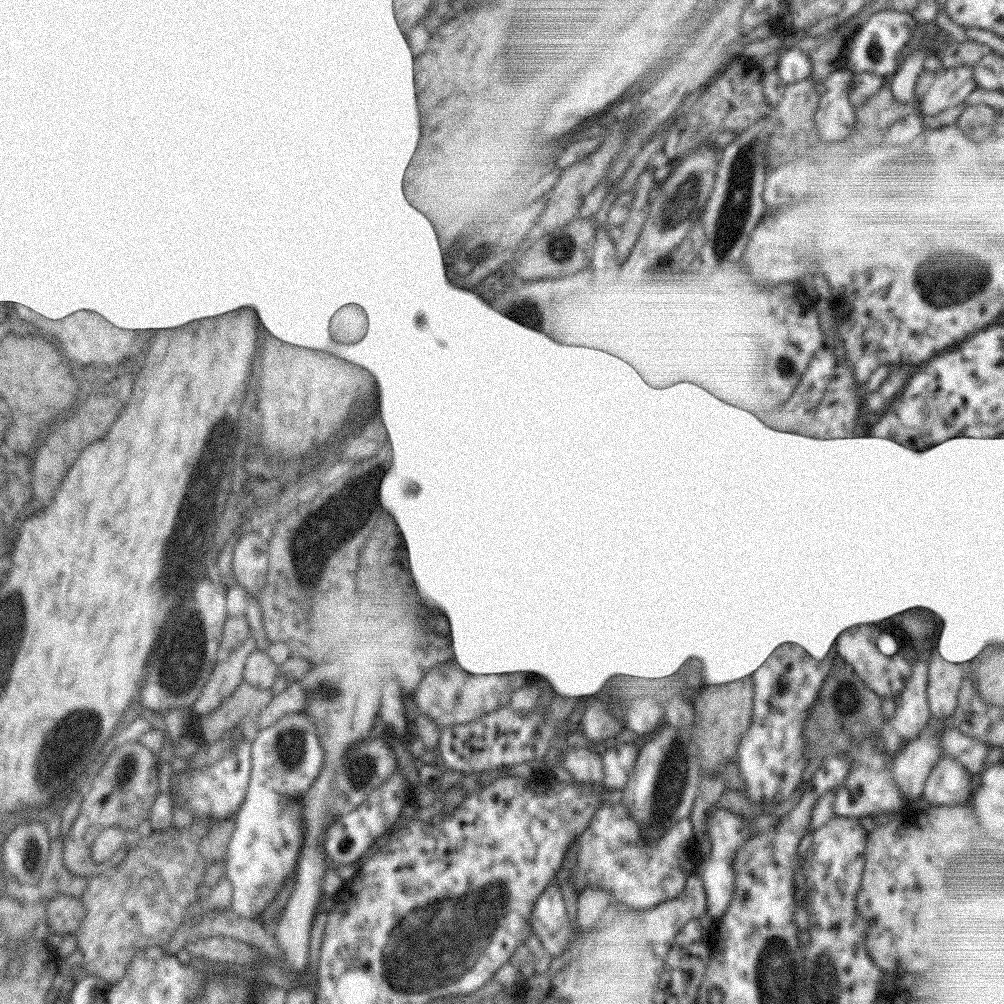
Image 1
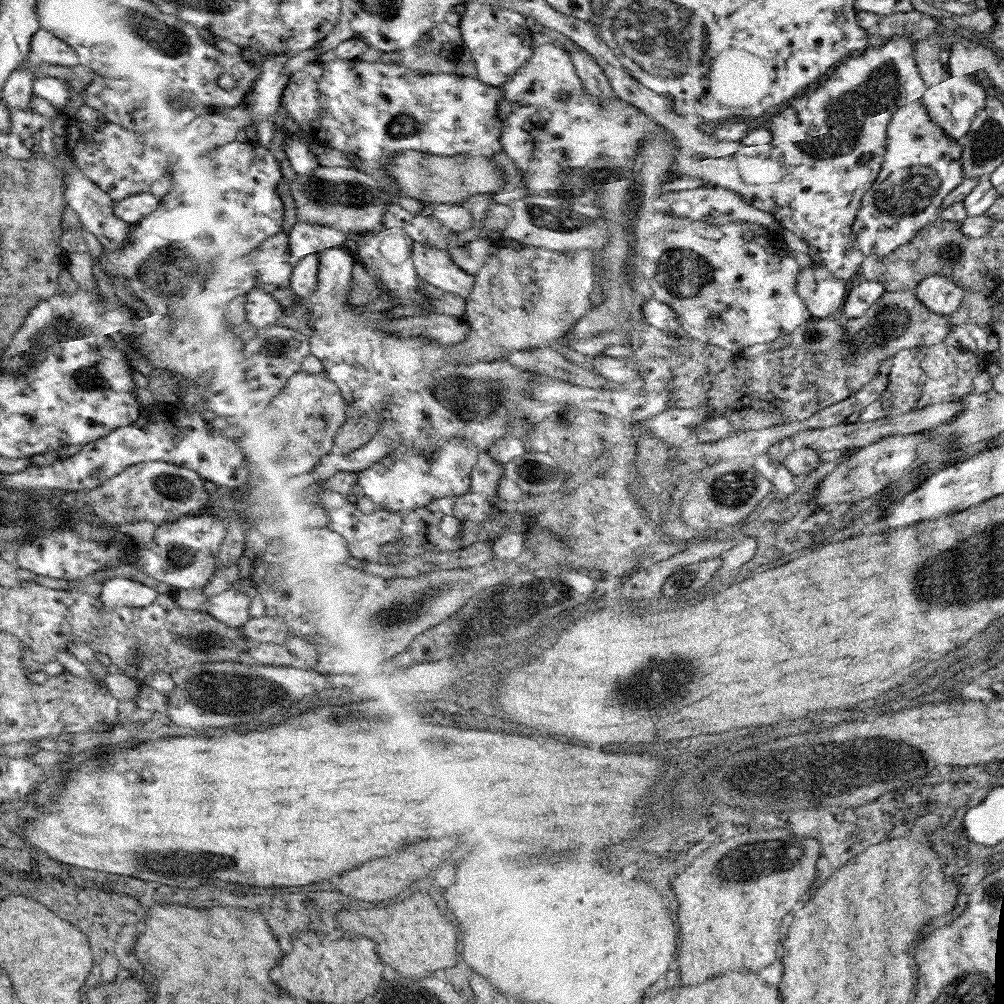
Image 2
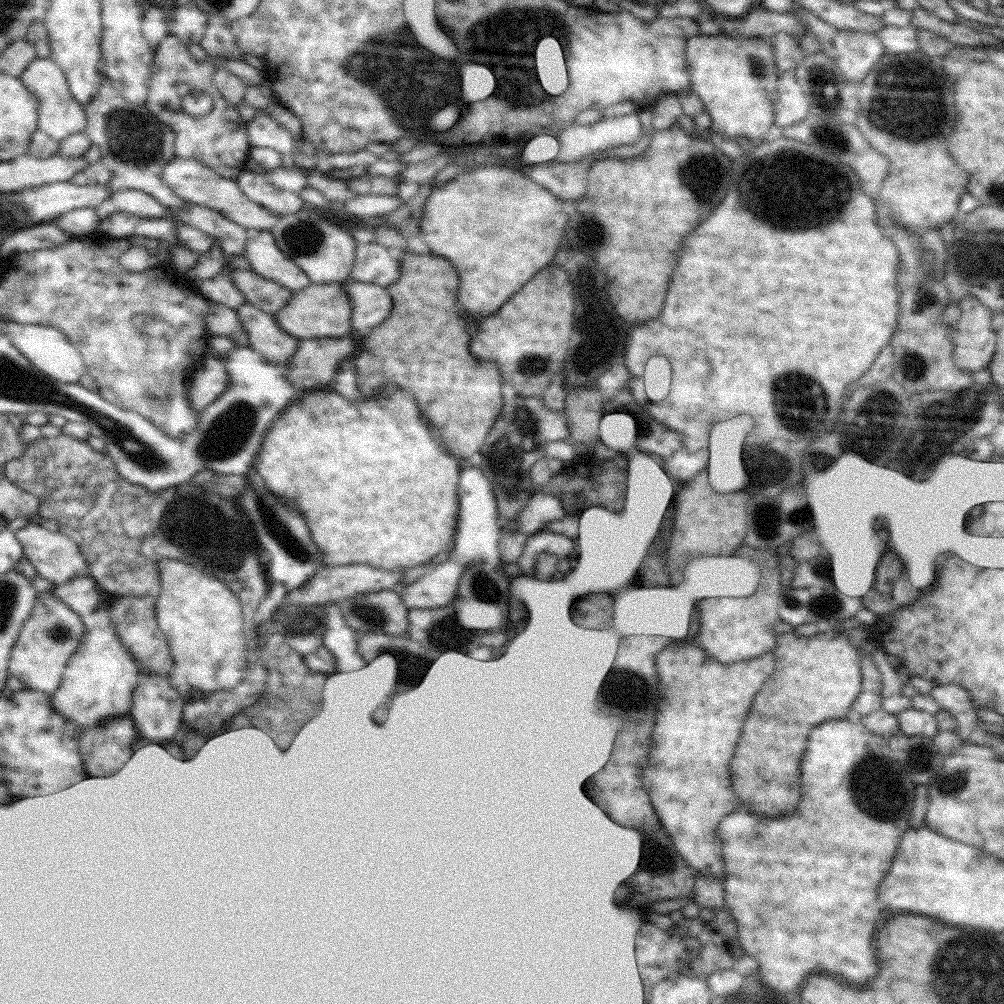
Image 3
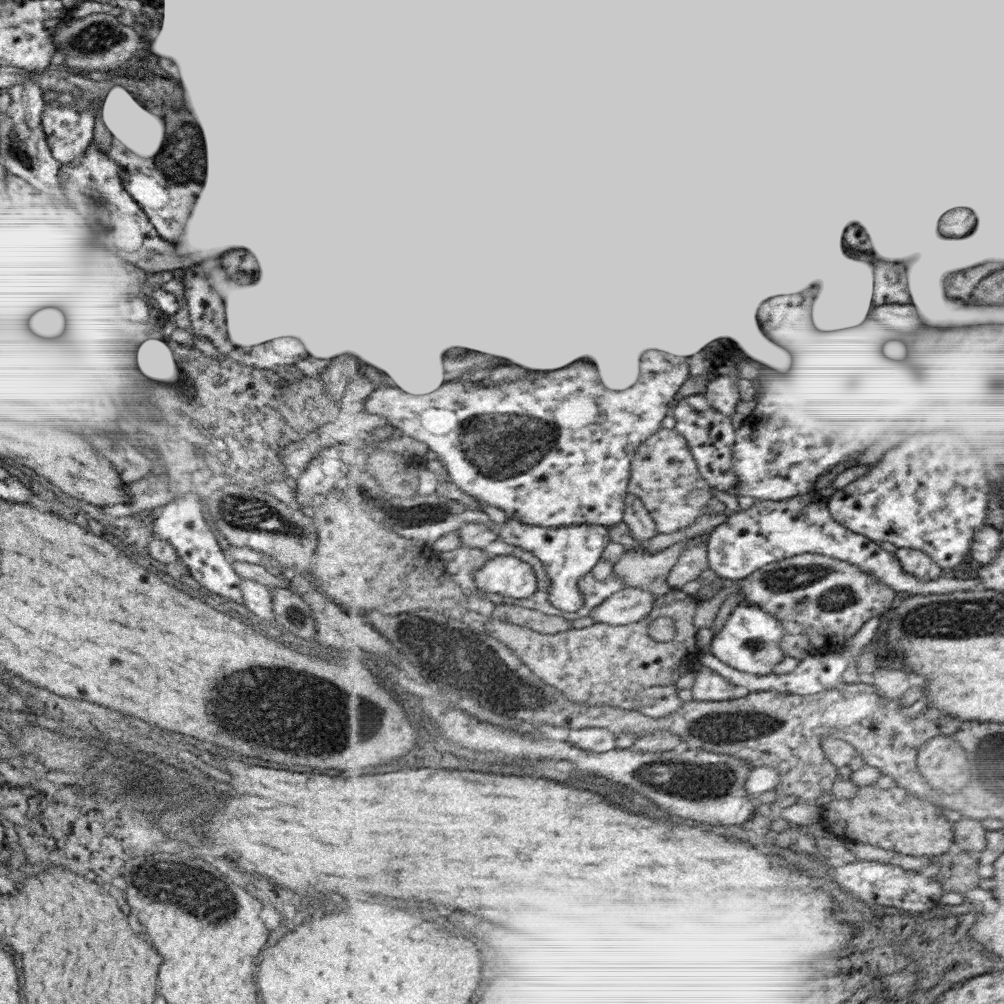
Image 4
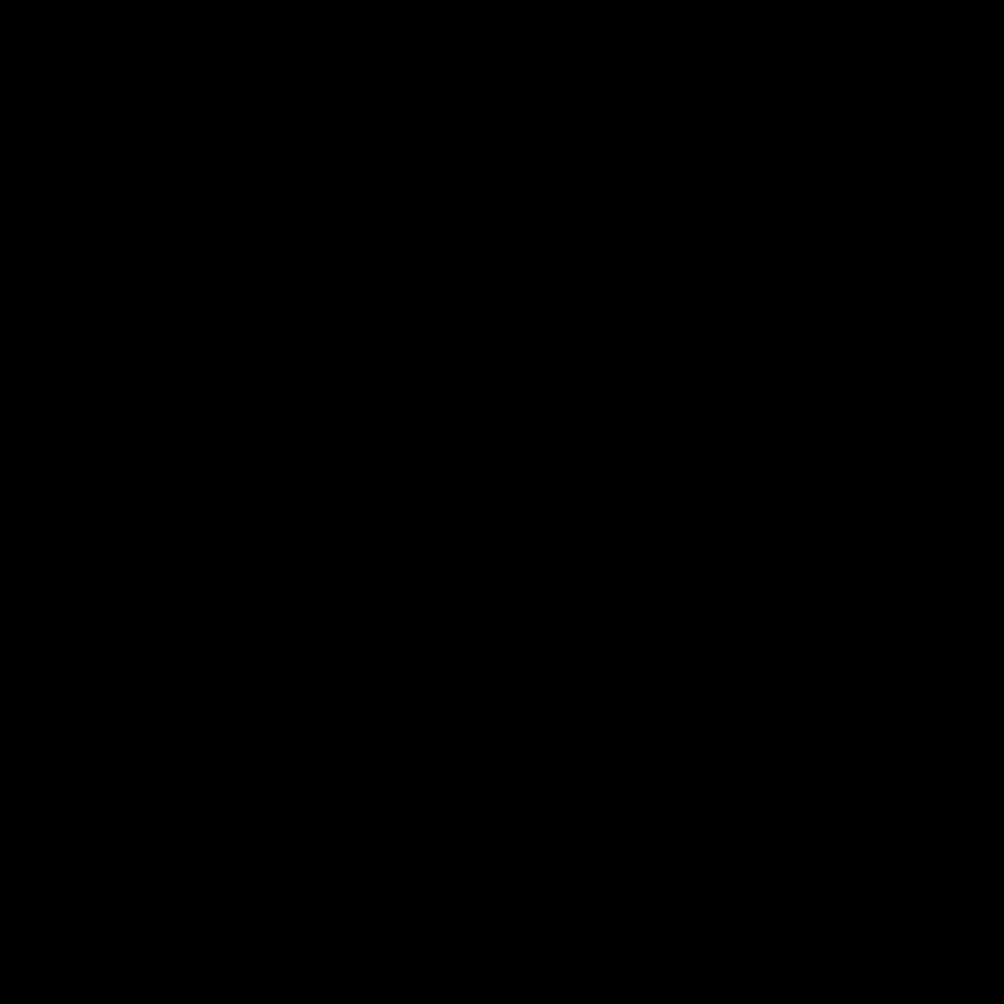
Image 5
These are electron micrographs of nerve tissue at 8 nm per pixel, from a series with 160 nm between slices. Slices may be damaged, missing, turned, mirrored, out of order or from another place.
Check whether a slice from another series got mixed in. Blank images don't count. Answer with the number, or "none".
3

